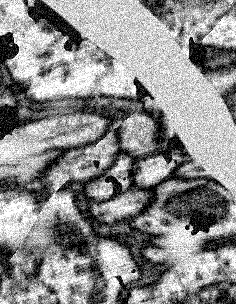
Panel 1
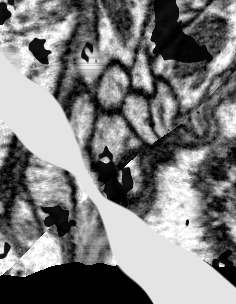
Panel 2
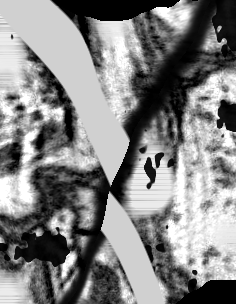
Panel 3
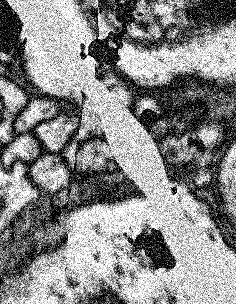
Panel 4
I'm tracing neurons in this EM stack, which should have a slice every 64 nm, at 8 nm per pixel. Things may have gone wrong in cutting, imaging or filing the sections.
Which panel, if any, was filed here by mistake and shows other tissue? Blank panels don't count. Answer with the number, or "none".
none

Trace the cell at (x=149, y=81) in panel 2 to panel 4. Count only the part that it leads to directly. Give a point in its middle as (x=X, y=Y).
(x=24, y=148)

